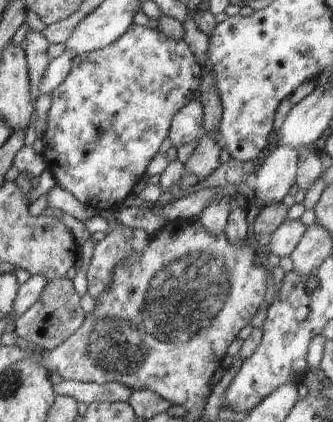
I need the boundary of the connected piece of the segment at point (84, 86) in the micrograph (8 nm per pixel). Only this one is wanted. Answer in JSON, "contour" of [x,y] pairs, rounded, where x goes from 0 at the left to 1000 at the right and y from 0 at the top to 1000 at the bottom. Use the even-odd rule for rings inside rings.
{"contour":[[[390,57],[390,66],[309,116],[222,135],[204,180],[156,218],[126,372],[138,403],[228,474],[291,500],[348,498],[438,410],[444,389],[508,320],[523,273],[592,232],[607,161],[559,97],[520,95],[477,69]]]}

